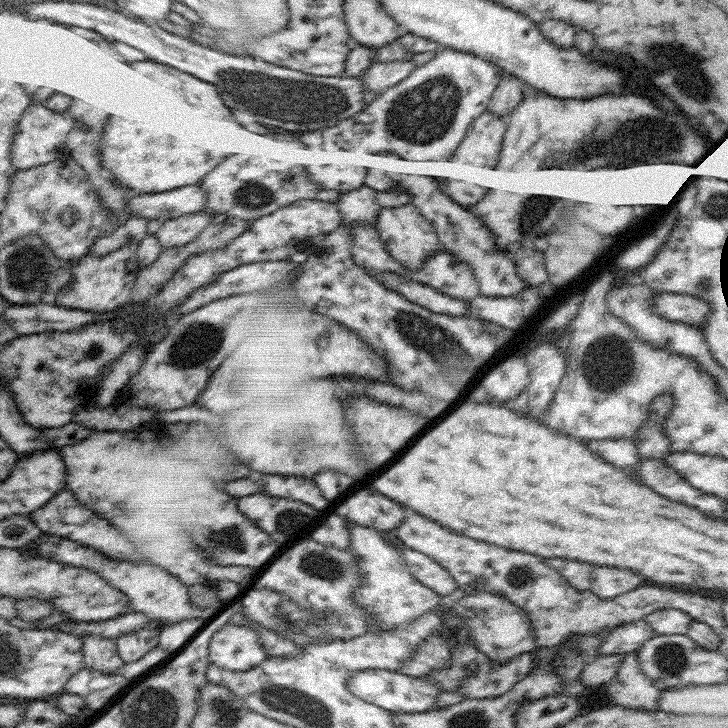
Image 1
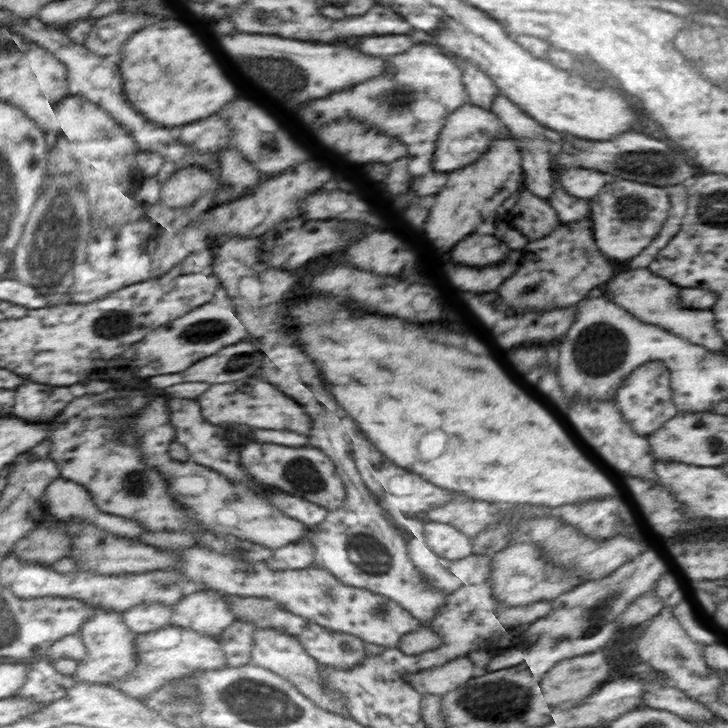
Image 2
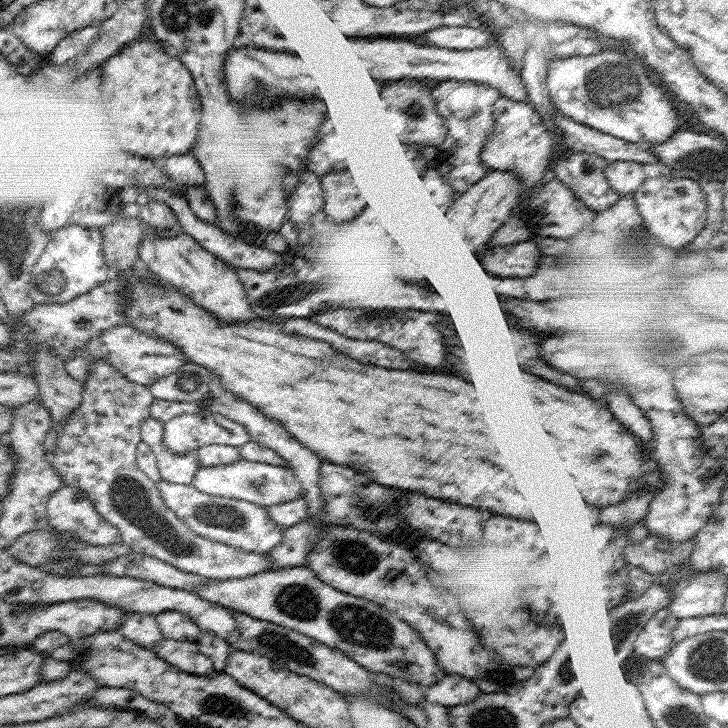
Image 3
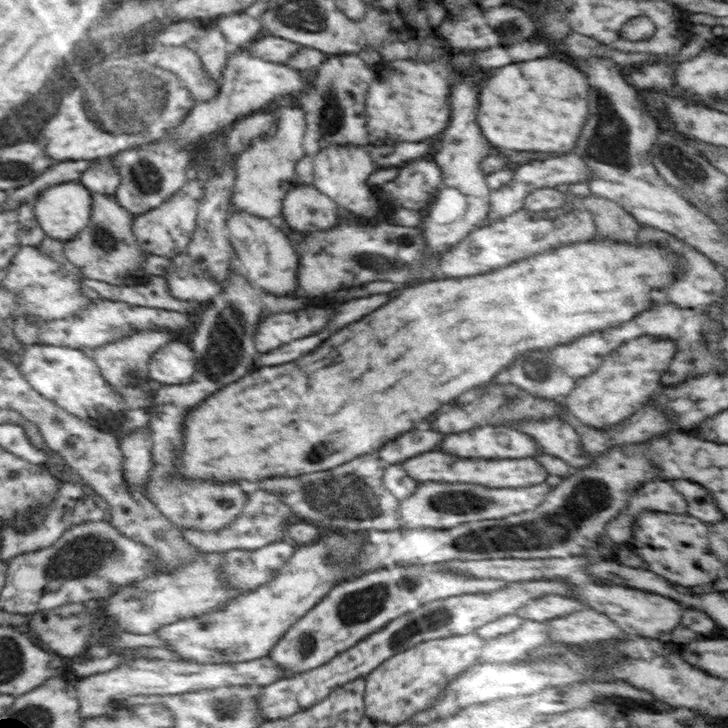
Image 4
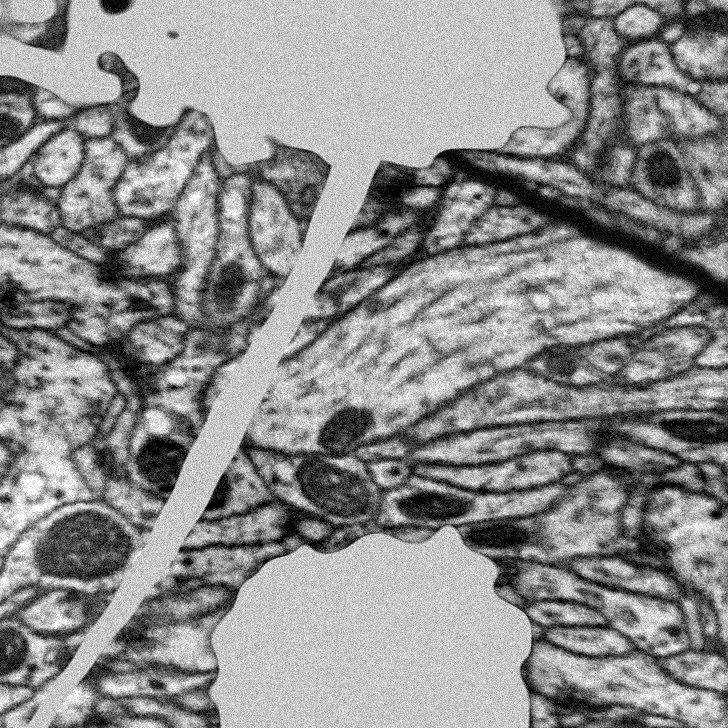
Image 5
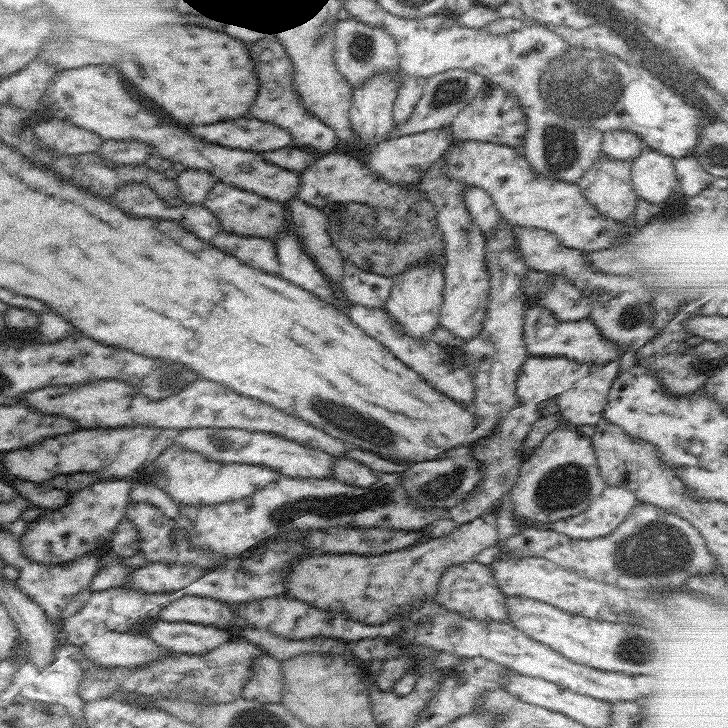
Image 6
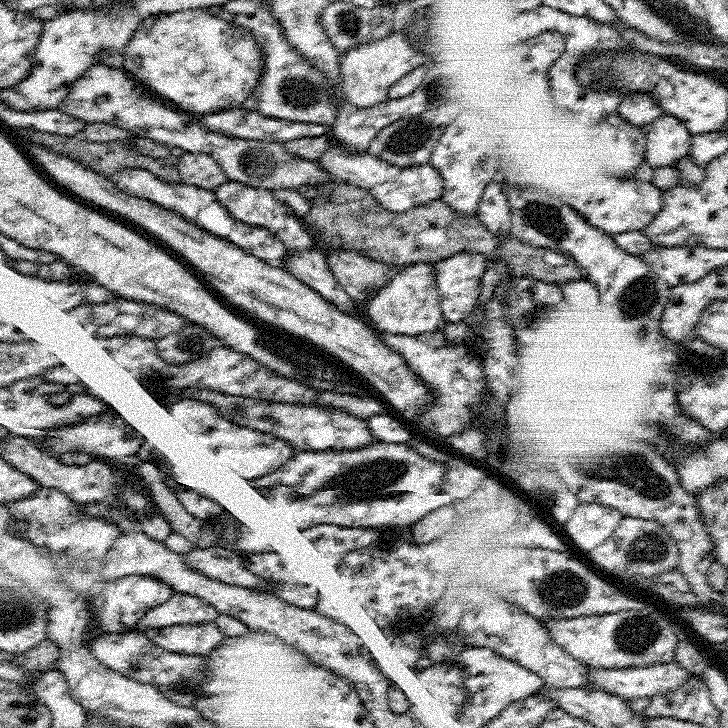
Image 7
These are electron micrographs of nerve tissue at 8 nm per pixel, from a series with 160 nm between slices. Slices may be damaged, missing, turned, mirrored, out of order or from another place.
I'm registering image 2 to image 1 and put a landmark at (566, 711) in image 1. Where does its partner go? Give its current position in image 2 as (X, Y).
(584, 668)

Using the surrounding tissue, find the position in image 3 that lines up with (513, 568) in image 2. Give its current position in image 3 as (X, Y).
(510, 605)

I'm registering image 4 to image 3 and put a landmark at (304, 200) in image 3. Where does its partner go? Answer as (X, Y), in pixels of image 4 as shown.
(382, 189)

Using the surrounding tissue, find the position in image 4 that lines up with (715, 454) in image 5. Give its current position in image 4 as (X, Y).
(683, 471)

